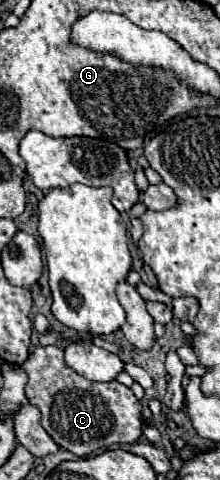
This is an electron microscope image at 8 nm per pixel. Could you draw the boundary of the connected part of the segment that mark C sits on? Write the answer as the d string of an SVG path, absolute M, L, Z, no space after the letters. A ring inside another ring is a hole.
M37 347L21 365L29 375L27 399L41 411L41 425L53 441L77 457L87 457L111 445L135 443L143 435L141 403L133 391L119 381L93 383L67 367L59 347Z

